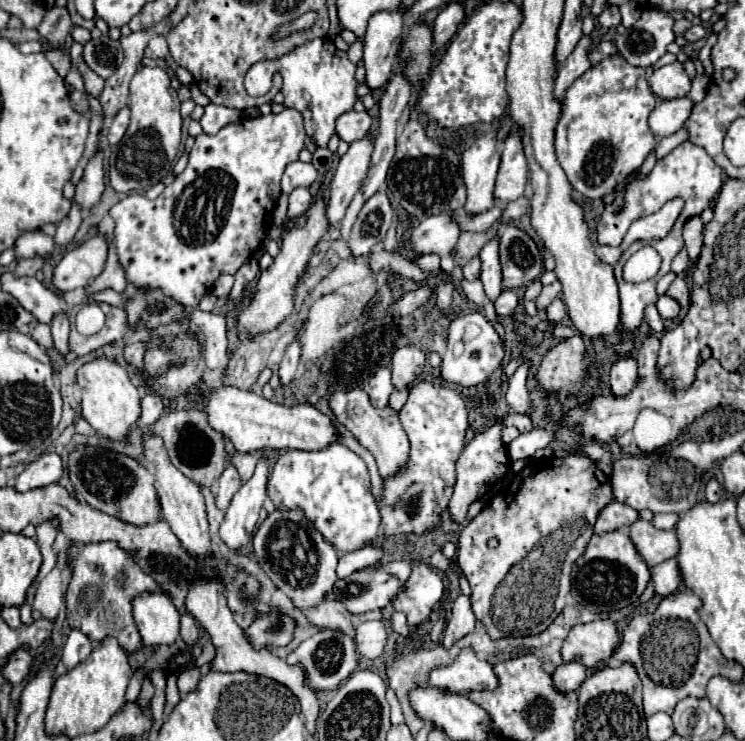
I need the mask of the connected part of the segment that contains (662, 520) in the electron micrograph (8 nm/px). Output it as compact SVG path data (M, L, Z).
M656 514L654 516L654 526L660 528L660 530L674 530L678 520L680 520L678 514Z

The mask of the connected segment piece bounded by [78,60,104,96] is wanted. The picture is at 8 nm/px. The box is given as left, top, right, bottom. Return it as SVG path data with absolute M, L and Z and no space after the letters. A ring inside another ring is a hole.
M84 60L78 62L78 72L80 72L82 78L84 78L86 90L88 90L92 96L98 96L100 90L102 90L102 86L104 86L104 80L102 80L102 78L100 78Z

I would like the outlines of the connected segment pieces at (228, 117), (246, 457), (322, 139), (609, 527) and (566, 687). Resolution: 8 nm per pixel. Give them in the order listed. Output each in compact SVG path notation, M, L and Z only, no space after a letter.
M208 104L204 110L206 112L204 112L200 124L206 132L218 132L222 126L232 124L232 122L240 120L240 116L242 116L240 110L232 110L232 108L216 106L216 104Z
M238 452L238 454L234 454L234 460L232 460L232 462L234 462L234 466L238 468L242 482L248 482L248 478L252 478L252 474L254 474L256 458L254 458L252 454L242 454L242 452Z
M314 38L312 42L304 42L300 46L294 46L288 54L274 58L272 63L262 61L254 64L244 80L246 92L250 96L264 96L272 86L272 74L276 72L274 66L278 66L277 72L282 74L282 94L284 94L284 106L296 108L303 116L306 134L310 136L316 146L326 148L328 140L336 134L336 118L348 110L352 110L356 102L356 64L352 64L346 56L346 52L338 50L330 38Z
M612 502L600 512L596 526L594 526L594 532L596 534L612 532L612 530L628 532L628 526L632 526L632 522L636 522L638 518L640 518L638 512L632 510L630 506L624 506L620 502Z
M578 662L562 664L552 674L552 680L554 680L556 690L560 690L564 694L566 692L578 692L580 682L584 682L584 678L586 678L586 668L582 664L578 664Z

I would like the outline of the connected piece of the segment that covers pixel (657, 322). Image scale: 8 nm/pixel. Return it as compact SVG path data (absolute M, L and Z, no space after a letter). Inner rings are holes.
M654 304L646 306L646 310L644 310L644 322L646 322L652 330L656 330L656 332L664 330L662 318L660 318L660 314L658 314L658 310L656 310L656 306L654 306Z

